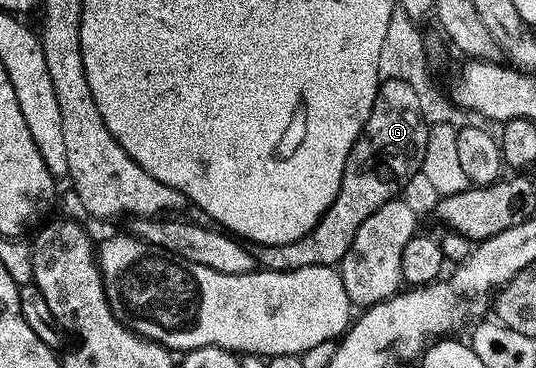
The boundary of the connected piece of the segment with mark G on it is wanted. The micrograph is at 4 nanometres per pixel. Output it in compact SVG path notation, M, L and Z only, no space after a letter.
M385 81L380 86L374 111L366 123L364 133L356 140L342 175L342 187L338 199L326 211L318 227L310 235L289 245L265 245L255 250L257 266L261 270L274 273L293 273L306 267L338 267L346 259L362 223L391 201L397 200L400 193L415 177L421 176L426 159L428 125L423 118L423 103L415 87L409 82Z

